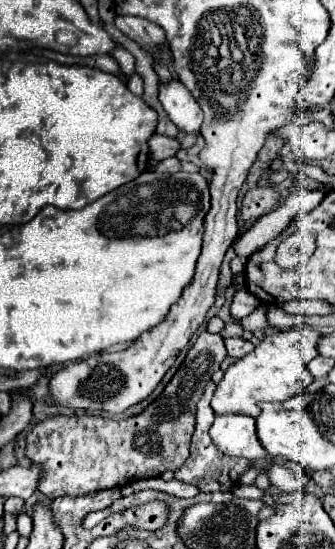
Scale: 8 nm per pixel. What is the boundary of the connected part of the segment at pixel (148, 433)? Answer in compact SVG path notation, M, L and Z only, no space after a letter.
M201 332L187 352L183 366L163 390L163 398L157 398L139 416L127 420L89 414L51 416L35 424L27 432L25 456L31 464L43 468L39 490L49 500L55 500L65 494L83 496L105 488L121 488L141 478L159 476L165 470L179 470L189 456L195 430L195 406L225 356L223 338L219 334Z

